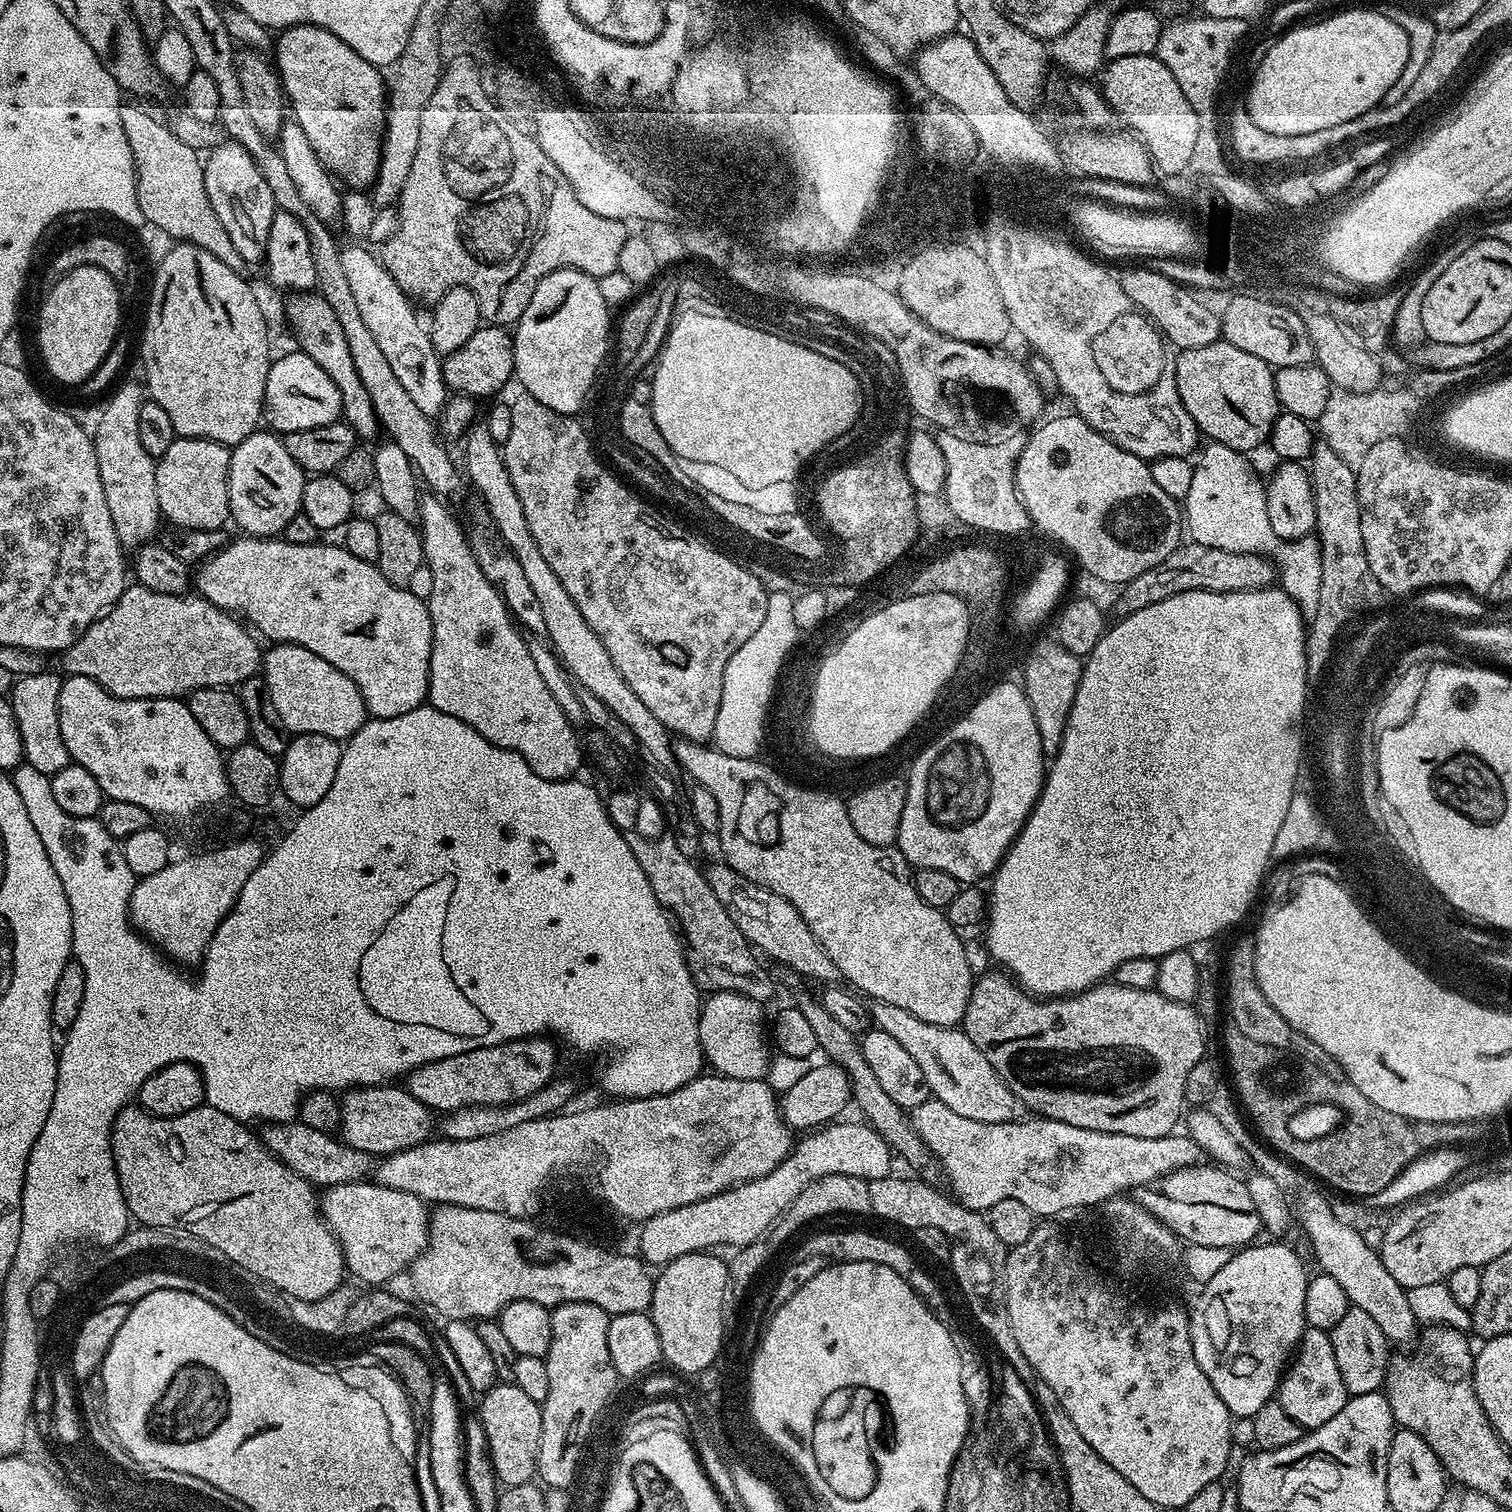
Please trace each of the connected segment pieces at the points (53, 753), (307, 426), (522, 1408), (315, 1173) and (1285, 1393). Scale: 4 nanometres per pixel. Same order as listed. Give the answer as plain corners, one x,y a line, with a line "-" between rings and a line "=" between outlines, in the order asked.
41,674
21,676
12,687
10,699
14,718
18,722
18,734
22,734
22,750
26,763
34,766
34,770
42,770
42,774
52,777
70,763
66,742
62,742
62,726
58,726
58,694
61,677
=
296,351
287,354
284,358
271,361
266,378
262,416
267,427
273,433
283,434
294,430
314,430
318,426
337,423
342,416
341,406
342,398
338,394
338,386
334,386
334,382
330,380
330,374
326,374
326,370
322,370
322,366
318,366
318,362
314,362
314,358
310,358
302,351
=
497,1383
483,1393
478,1404
480,1424
484,1427
484,1440
488,1443
488,1456
501,1485
518,1486
529,1483
537,1475
536,1463
542,1442
542,1405
534,1402
514,1383
=
299,1122
263,1125
264,1145
272,1151
290,1170
306,1178
314,1186
334,1184
359,1184
367,1181
374,1172
374,1157
369,1152
354,1150
343,1139
322,1130
314,1130
=
1305,1327
1299,1345
1295,1349
1284,1375
1280,1378
1278,1403
1282,1406
1282,1410
1286,1410
1286,1414
1290,1414
1290,1418
1294,1418
1294,1422
1298,1422
1301,1429
1311,1430
1330,1422
1330,1418
1334,1418
1334,1414
1338,1414
1338,1410
1342,1410
1342,1406
1349,1398
1346,1386
1342,1382
1342,1374
1338,1374
1338,1362
1334,1362
1331,1335
1323,1328

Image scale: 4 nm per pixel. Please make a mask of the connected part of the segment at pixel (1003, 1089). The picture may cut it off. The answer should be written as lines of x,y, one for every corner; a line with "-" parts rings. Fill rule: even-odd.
869,999
866,1012
871,1023
881,1028
890,1038
900,1043
910,1058
918,1062
928,1083
929,1093
950,1110
962,1114
962,1118
974,1118
974,1122
1014,1122
1026,1116
1024,1103
1008,1089
1008,1083
986,1062
986,1054
970,1042
963,1027
943,1028
930,1022
922,1022
914,1014
902,1010
902,1006
890,1006
890,1002

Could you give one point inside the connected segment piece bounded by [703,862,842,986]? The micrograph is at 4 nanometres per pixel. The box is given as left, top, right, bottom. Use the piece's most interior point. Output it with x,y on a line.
767,921

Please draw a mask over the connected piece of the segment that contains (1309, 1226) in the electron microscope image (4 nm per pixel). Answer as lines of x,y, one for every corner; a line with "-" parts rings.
1320,1196
1305,1198
1304,1213
1301,1216
1299,1213
1298,1224
1304,1227
1304,1232
1308,1235
1309,1242
1312,1243
1312,1252
1316,1255
1317,1262
1320,1263
1319,1271
1325,1276
1336,1279
1338,1286
1342,1286
1342,1290
1346,1290
1346,1298
1351,1307
1366,1310
1366,1314
1370,1314
1370,1318
1374,1318
1374,1322
1378,1322
1378,1330
1382,1330
1384,1337
1393,1345
1408,1344
1415,1334
1417,1337
1418,1322
1414,1318
1414,1310
1410,1310
1408,1293
1401,1284
1394,1282
1394,1278
1388,1273
1386,1266
1382,1266
1379,1251
1373,1245
1371,1248
1364,1241
1366,1239
1365,1233
1358,1231
1349,1221
1347,1224
1346,1221
1339,1220
1332,1213
1331,1206

